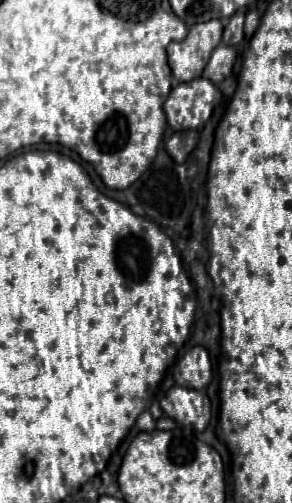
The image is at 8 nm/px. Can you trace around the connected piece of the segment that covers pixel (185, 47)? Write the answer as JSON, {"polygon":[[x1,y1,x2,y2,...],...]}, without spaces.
{"polygon":[[219,19,197,23,189,29,183,41,171,43,167,47,169,67,175,81,193,81,193,77,199,77,203,73,213,49,221,43,221,33,223,23]]}

